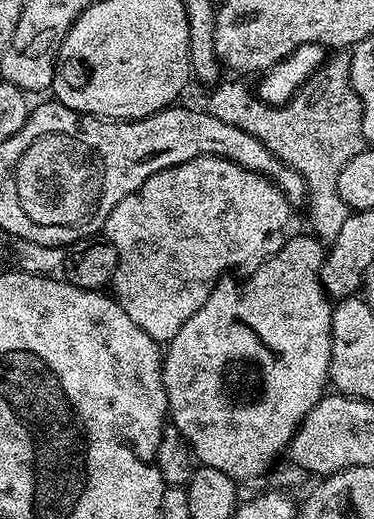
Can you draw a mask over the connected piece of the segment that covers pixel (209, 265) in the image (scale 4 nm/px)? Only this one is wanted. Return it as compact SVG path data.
M198 157L157 171L157 175L145 179L137 191L125 195L107 220L105 236L117 251L119 260L113 296L125 315L129 315L145 335L160 343L170 343L177 331L181 331L187 320L203 306L215 282L226 274L223 272L257 256L263 244L278 229L286 227L290 213L293 213L292 206L268 177L247 171L223 157Z

